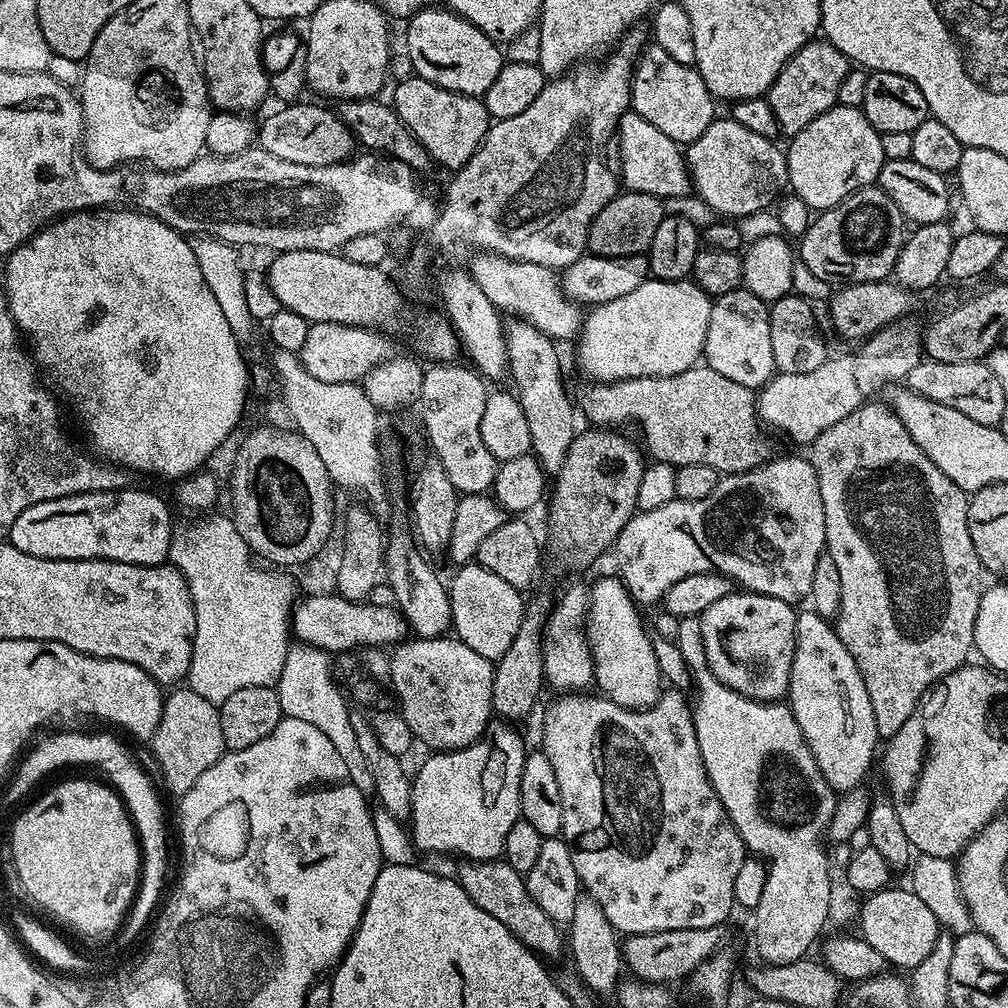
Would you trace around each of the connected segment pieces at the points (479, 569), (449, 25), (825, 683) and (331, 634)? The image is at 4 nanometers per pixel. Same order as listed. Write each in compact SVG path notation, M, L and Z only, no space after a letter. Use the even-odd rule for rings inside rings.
M475 562L457 567L455 571L456 577L450 581L450 587L447 589L449 604L452 607L451 627L454 630L456 628L455 639L470 646L470 650L474 650L477 654L482 654L482 658L497 662L506 654L506 650L510 649L510 642L518 634L526 603L525 597L520 597L523 596L521 589L510 586L510 582L498 578L498 574L490 574L490 570Z
M429 6L414 13L407 21L408 37L404 44L408 47L411 71L426 82L434 82L439 88L457 92L463 96L483 97L493 85L499 71L506 63L500 53L501 45L492 40L478 26L447 7Z
M811 610L801 611L796 618L796 653L786 700L802 730L802 738L806 738L806 746L810 746L810 754L814 754L814 762L818 762L818 770L822 770L822 778L826 778L826 782L830 782L830 786L840 794L859 789L872 759L878 756L874 706L870 706L866 682L862 682L862 674L854 658L850 658L850 650L842 646L842 638L838 638L835 627Z
M308 596L293 607L290 619L290 632L299 643L320 648L329 654L348 652L351 648L377 648L392 644L396 646L409 635L410 627L401 611L391 603L372 604L355 602L345 596Z

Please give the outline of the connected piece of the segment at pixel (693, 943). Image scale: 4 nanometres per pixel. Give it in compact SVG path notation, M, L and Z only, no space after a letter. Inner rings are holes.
M698 926L686 930L662 930L629 936L622 944L622 960L633 977L651 984L671 985L671 980L691 977L702 962L716 955L725 947L728 940L727 927Z

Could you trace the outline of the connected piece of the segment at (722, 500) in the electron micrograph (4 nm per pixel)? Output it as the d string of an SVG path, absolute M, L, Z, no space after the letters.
M778 456L759 464L757 468L752 468L749 472L734 472L725 475L714 486L714 490L710 490L710 494L706 494L706 498L701 500L674 499L666 502L666 506L658 506L658 510L637 511L629 518L616 540L614 553L616 552L616 560L620 563L619 579L623 580L624 588L637 605L659 605L664 599L666 590L670 590L670 586L674 586L674 582L678 582L690 574L702 574L703 572L720 572L723 576L735 581L741 589L756 592L760 596L773 596L793 606L799 605L799 600L807 601L811 597L814 586L814 566L818 566L818 558L825 555L826 552L826 514L822 510L822 490L818 490L818 474L814 470L811 459L804 457L803 460L800 456Z

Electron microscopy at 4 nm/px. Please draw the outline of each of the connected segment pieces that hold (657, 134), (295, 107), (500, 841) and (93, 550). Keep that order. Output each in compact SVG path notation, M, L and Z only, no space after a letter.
M631 110L625 112L614 133L614 145L620 151L618 176L629 192L656 196L659 200L676 200L693 191L692 178L688 175L688 161L681 145L675 144L658 126L650 126L646 118Z
M285 103L281 112L272 112L264 121L259 121L259 147L274 154L274 158L298 162L298 166L330 166L349 159L354 152L352 147L356 148L358 143L343 118L332 108L302 103Z
M492 722L488 725L487 735L483 737L482 742L477 742L458 748L455 752L433 751L422 766L419 773L411 777L412 786L412 815L410 819L410 835L412 842L421 853L424 852L449 852L452 856L464 856L465 861L469 860L499 860L504 855L504 843L506 834L510 834L510 826L514 826L516 820L521 819L520 815L520 779L522 778L522 766L526 755L526 747L520 741L520 736L515 732L515 727L509 726L504 722Z
M129 486L115 492L84 492L80 496L67 496L66 498L54 498L50 502L38 502L22 514L18 514L18 522L14 522L10 533L10 542L26 554L34 554L38 558L47 560L117 560L127 564L163 564L169 559L168 551L171 546L174 518L168 513L168 504L162 497L155 496L152 492L135 492L134 488Z

